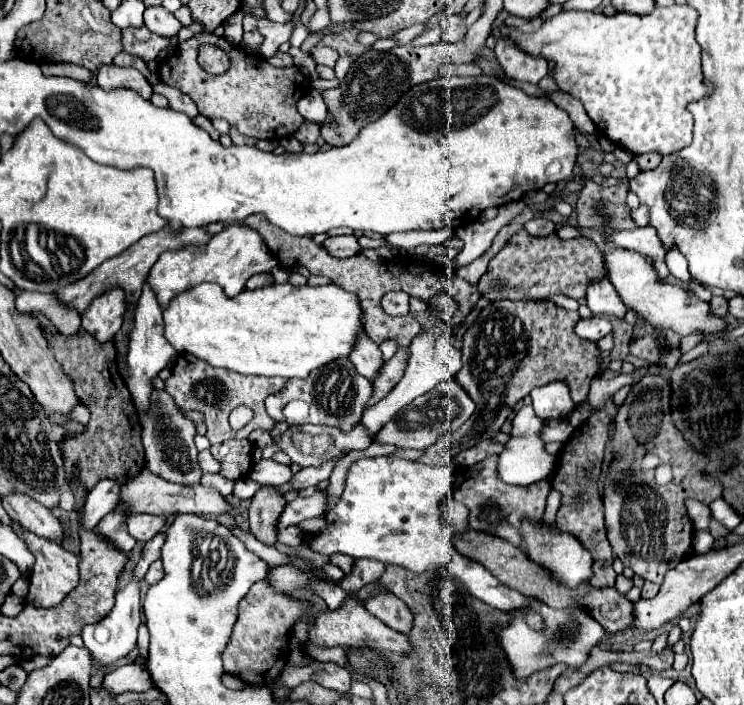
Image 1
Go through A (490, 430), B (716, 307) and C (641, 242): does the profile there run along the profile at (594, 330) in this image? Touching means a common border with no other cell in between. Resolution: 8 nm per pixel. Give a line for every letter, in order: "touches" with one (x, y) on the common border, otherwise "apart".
A: touches (580, 336)
B: apart
C: apart

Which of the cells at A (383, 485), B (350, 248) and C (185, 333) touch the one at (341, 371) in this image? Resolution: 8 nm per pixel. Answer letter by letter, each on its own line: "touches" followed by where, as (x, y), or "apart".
A: apart
B: apart
C: touches (317, 367)

